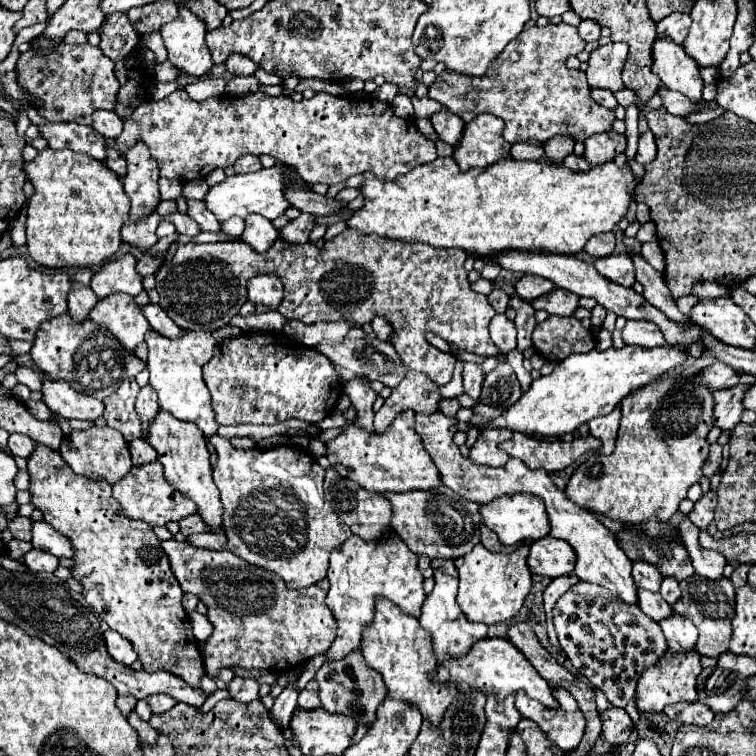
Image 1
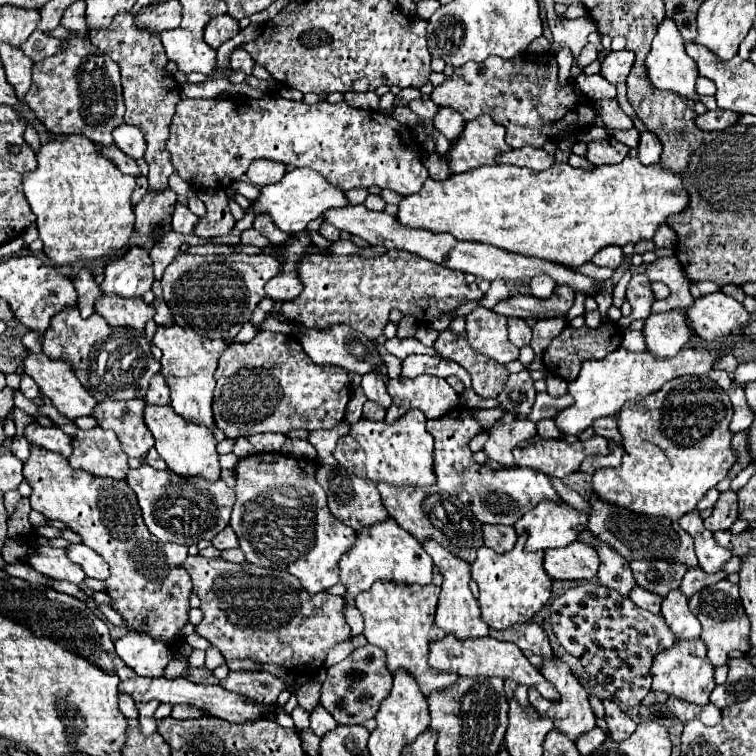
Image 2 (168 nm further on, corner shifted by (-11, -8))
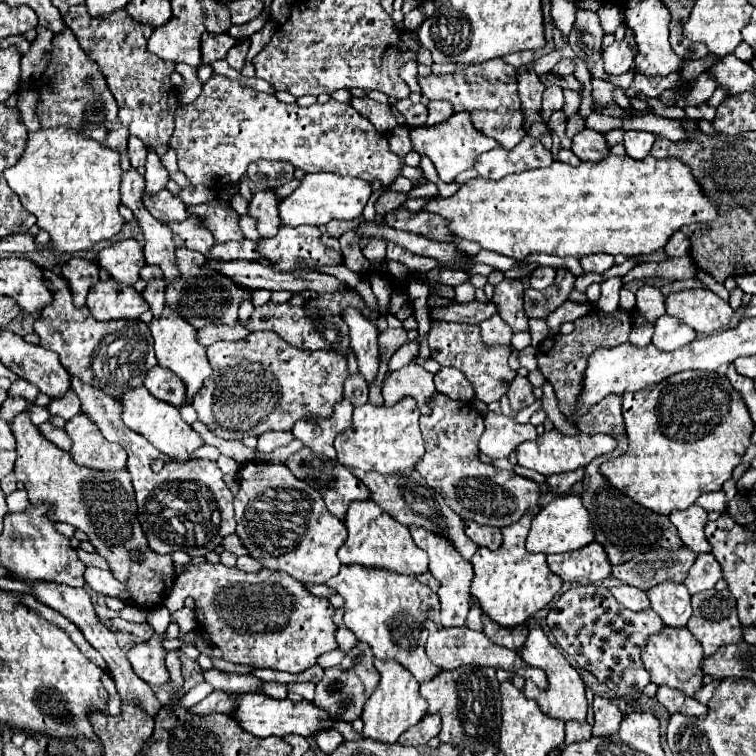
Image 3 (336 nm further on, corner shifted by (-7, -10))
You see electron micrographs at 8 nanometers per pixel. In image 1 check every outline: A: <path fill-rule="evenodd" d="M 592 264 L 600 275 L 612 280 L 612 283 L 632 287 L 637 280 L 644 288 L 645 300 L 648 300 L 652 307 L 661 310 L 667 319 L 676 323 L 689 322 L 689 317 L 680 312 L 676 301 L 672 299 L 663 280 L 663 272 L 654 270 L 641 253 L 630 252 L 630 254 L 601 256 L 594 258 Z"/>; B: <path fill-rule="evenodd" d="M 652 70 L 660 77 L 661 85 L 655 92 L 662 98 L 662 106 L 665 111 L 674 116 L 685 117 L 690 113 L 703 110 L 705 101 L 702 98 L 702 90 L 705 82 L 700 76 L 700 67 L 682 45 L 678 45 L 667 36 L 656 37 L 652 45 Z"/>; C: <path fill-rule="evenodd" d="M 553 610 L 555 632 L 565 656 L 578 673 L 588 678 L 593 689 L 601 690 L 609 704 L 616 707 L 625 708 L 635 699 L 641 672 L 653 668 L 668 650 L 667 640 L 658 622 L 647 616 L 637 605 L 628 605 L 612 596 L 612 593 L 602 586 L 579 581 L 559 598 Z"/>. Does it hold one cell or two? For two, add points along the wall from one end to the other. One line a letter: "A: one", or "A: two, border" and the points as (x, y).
A: two, border (627, 253), (632, 262), (635, 280)
B: two, border (661, 85), (663, 84), (669, 89), (683, 93), (693, 102), (702, 101)
C: one

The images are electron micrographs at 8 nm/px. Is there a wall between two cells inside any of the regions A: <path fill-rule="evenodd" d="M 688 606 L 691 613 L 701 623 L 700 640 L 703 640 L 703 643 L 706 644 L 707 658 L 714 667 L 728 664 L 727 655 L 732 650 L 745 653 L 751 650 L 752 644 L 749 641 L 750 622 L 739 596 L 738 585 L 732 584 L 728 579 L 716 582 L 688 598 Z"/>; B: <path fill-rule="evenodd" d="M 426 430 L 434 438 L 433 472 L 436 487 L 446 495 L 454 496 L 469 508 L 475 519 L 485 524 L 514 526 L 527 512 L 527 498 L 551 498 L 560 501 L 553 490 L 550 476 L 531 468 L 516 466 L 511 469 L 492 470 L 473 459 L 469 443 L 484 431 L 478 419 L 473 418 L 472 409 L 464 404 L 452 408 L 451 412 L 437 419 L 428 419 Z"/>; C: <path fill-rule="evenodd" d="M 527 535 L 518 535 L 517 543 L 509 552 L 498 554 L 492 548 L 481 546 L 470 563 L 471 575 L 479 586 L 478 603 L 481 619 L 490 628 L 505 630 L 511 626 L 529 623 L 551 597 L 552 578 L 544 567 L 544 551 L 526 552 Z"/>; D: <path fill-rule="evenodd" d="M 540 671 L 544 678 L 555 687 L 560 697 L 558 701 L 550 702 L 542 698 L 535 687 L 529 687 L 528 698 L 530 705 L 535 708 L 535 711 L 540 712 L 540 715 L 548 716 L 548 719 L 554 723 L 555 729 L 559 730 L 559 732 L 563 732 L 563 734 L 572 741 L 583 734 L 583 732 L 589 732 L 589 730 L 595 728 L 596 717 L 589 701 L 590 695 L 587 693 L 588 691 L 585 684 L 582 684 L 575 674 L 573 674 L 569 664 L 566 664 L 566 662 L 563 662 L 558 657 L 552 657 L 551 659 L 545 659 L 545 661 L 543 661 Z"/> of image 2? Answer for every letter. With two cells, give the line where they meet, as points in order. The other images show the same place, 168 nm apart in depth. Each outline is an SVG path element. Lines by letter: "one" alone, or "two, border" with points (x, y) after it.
A: one
B: one
C: one
D: one

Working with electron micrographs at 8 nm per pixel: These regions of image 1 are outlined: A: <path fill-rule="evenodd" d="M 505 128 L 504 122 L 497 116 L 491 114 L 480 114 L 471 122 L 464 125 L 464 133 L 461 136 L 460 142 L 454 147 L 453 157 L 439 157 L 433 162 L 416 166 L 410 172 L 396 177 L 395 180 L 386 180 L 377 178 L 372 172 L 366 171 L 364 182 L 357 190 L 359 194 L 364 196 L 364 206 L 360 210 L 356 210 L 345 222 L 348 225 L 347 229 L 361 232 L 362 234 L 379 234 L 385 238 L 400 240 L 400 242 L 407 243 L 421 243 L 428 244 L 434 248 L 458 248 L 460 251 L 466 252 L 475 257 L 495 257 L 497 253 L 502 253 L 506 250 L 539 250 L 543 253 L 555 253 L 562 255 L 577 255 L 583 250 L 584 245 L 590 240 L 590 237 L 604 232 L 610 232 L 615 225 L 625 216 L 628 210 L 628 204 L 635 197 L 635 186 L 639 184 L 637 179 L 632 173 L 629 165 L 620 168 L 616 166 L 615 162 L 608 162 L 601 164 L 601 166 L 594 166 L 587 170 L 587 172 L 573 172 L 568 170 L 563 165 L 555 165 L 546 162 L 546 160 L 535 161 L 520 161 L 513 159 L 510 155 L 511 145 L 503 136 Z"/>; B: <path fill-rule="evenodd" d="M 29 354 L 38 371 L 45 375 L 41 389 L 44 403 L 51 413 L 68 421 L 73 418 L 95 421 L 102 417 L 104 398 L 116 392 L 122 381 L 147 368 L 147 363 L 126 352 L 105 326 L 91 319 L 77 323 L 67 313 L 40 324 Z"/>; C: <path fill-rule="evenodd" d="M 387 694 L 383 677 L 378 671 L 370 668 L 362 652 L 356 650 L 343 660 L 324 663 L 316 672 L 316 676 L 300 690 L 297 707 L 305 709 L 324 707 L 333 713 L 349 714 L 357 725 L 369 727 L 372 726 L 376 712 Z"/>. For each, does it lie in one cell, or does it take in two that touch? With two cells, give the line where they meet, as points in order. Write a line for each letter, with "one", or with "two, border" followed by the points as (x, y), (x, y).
A: two, border (453, 156), (457, 165), (463, 170), (474, 167), (484, 168), (499, 159), (512, 158)
B: two, border (45, 377), (63, 379), (75, 390), (86, 395), (92, 395), (103, 401)
C: two, border (314, 677), (318, 692), (321, 706)

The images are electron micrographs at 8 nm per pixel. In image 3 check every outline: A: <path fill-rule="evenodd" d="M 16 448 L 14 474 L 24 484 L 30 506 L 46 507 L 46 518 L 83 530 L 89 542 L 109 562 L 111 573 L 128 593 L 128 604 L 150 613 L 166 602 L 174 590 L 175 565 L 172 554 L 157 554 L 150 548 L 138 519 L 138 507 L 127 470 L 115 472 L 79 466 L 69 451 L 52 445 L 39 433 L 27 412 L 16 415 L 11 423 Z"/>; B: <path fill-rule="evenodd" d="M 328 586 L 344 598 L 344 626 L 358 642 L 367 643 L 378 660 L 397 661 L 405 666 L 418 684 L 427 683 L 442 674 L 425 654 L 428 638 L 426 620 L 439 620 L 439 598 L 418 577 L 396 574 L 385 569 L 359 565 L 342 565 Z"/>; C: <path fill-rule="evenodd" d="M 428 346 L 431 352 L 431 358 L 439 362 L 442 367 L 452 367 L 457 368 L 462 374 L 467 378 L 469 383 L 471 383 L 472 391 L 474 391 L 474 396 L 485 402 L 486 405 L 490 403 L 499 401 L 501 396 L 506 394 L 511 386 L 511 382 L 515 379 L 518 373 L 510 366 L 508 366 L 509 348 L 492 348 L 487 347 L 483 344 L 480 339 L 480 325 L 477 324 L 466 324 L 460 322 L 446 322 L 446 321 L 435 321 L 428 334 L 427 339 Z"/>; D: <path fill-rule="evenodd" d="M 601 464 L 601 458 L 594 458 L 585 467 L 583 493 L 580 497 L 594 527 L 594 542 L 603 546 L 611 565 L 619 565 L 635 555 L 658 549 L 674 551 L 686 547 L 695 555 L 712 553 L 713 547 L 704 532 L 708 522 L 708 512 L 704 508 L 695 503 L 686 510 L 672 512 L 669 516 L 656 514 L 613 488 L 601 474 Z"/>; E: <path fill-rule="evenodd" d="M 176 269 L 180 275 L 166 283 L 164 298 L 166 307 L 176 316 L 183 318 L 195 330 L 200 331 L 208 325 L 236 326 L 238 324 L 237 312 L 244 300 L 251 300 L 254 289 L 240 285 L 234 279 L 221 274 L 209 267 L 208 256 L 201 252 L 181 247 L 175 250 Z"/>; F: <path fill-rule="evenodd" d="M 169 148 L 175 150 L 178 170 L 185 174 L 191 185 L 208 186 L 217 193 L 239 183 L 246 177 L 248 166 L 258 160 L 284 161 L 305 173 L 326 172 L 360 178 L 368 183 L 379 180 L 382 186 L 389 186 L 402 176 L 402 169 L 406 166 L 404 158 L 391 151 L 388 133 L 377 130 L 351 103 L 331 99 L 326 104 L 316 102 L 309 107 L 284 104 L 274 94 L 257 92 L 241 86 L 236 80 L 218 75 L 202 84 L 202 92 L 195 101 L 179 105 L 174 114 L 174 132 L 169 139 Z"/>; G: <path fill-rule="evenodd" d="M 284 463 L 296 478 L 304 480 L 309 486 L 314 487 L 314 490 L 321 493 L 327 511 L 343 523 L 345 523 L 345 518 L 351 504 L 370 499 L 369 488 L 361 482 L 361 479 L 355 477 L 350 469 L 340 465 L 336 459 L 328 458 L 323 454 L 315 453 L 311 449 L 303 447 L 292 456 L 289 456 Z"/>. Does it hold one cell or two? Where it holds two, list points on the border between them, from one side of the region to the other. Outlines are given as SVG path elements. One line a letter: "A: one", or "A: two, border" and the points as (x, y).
A: one
B: one
C: one
D: two, border (668, 516), (668, 520), (674, 526), (684, 546)
E: one
F: one
G: one

